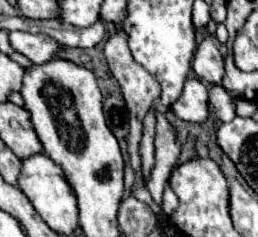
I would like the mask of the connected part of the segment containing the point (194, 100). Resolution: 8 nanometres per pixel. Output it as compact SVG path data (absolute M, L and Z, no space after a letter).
M189 77L185 81L183 95L173 103L173 113L183 121L205 123L209 119L207 87L199 79Z

